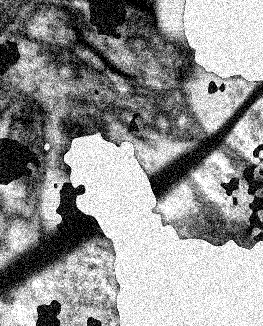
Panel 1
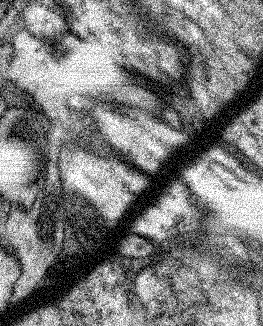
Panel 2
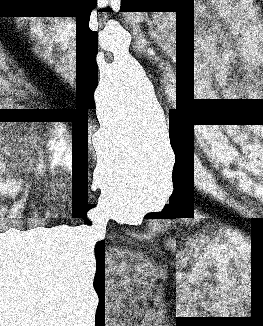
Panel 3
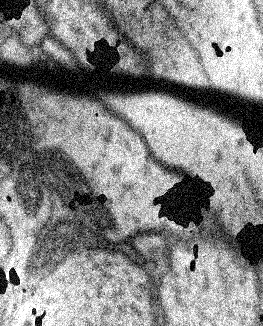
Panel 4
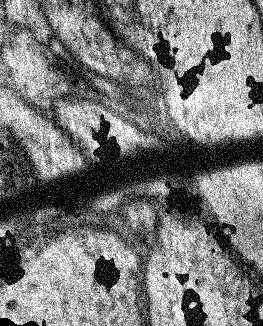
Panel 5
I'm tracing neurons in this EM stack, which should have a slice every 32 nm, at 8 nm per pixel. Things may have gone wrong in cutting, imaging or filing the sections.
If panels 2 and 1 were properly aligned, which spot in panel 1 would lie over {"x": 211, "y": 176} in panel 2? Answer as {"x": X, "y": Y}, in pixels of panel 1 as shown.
{"x": 215, "y": 181}

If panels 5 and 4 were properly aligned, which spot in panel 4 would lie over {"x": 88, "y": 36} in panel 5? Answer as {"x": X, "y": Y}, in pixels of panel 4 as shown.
{"x": 81, "y": 22}

